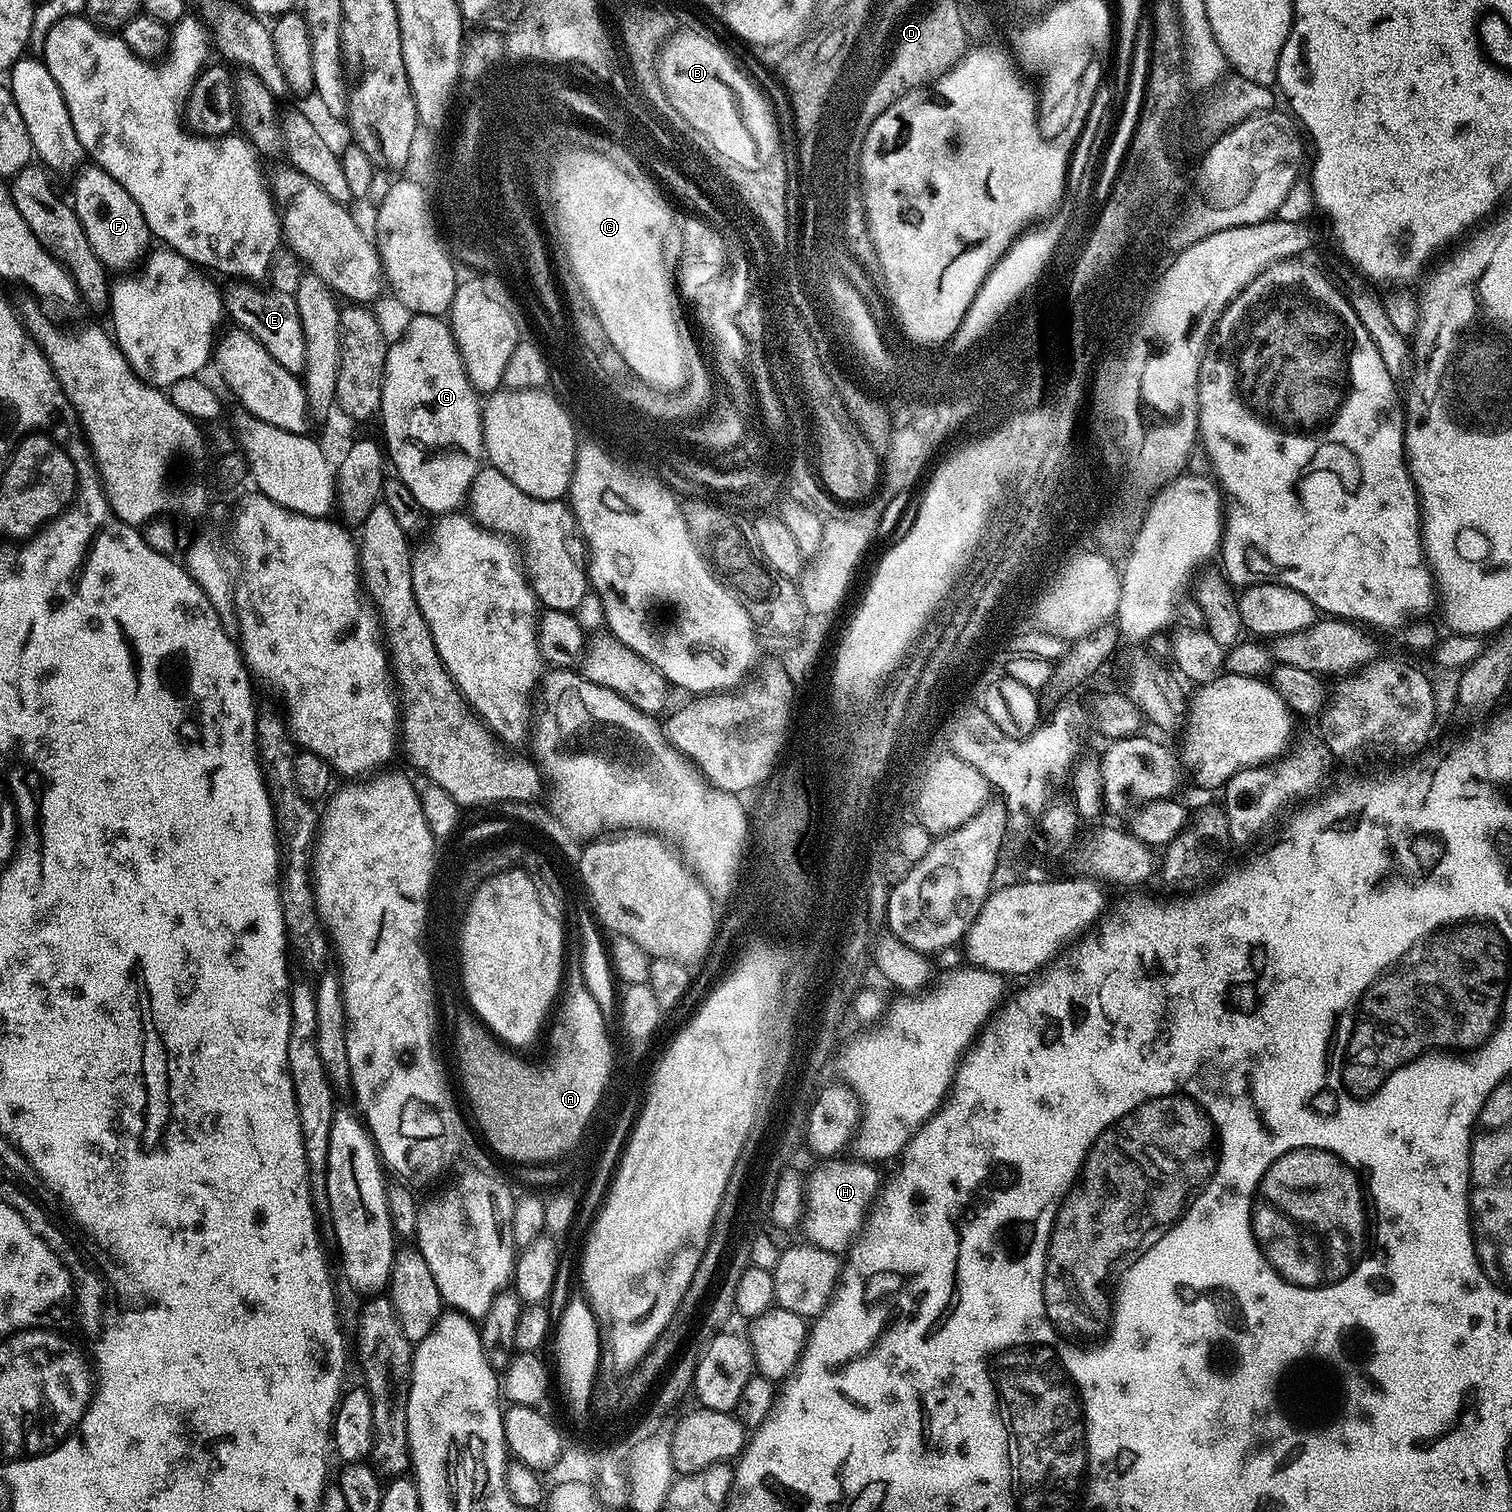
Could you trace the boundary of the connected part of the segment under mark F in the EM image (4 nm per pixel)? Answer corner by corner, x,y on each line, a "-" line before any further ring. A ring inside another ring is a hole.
85,167
76,178
70,203
82,222
82,230
86,230
86,238
94,254
98,254
109,270
139,265
149,255
148,243
153,243
154,237
146,226
146,218
142,218
142,210
138,210
138,202
134,202
134,198
130,198
130,194
126,194
126,190
122,190
122,186
118,186
118,182
114,182
114,178
101,168

